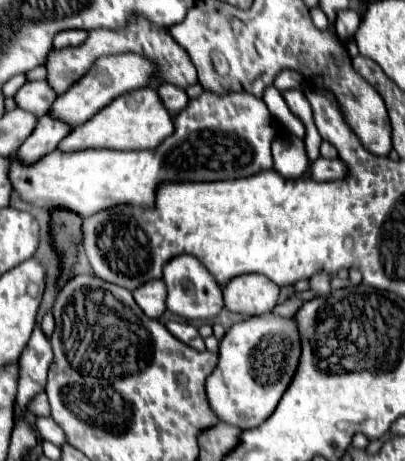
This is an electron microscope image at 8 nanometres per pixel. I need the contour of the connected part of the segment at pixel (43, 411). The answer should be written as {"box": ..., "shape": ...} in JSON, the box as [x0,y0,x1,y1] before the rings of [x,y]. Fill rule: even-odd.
{"box":[27,392,49,416],"shape":[[[39,392],[37,396],[33,396],[33,400],[27,404],[27,410],[35,416],[49,416],[49,402],[47,402],[47,394]]]}

